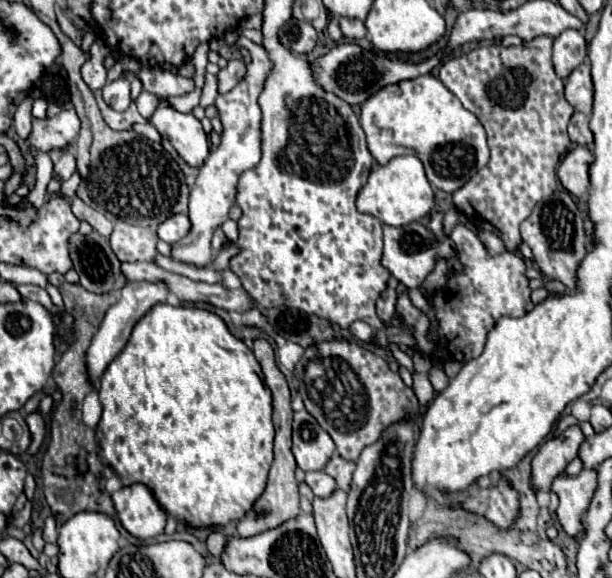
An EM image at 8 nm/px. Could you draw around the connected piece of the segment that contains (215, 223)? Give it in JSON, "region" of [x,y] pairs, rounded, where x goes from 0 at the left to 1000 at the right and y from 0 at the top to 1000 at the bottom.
{"region":[[[412,80],[408,87],[408,107],[402,111],[402,131],[369,163],[359,163],[353,170],[353,187],[356,201],[363,211],[363,235],[359,235],[359,253],[343,263],[337,280],[327,291],[327,301],[320,304],[320,315],[310,329],[310,353],[307,353],[307,377],[310,377],[310,401],[288,422],[281,422],[281,450],[314,457],[324,464],[337,464],[346,453],[346,426],[343,412],[350,405],[350,394],[356,394],[369,377],[373,363],[382,353],[386,339],[386,311],[392,301],[405,291],[415,291],[425,280],[428,270],[428,228],[425,228],[425,211],[428,211],[428,190],[422,180],[422,166],[431,156],[431,142],[444,128],[444,104],[438,90],[428,80]]]}

